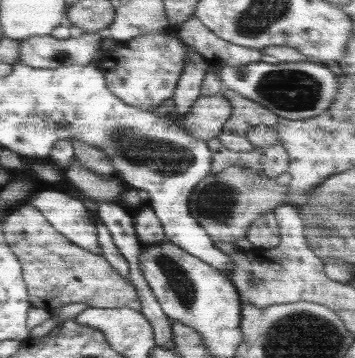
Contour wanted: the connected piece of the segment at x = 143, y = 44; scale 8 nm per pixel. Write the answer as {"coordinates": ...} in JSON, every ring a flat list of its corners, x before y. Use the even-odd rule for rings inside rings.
{"coordinates":[[175,30,138,35,117,42,118,48,105,53,104,60,98,66,104,73,106,87,116,97,144,111,152,111,161,106,162,101,173,97,190,55,188,46,176,38]]}

